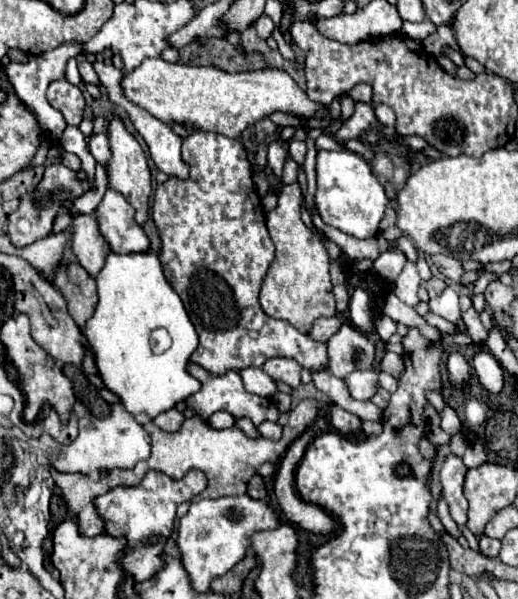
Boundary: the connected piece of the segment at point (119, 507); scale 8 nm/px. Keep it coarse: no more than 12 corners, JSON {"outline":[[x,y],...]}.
{"outline":[[149,471],[139,487],[95,499],[105,533],[127,539],[121,563],[137,583],[165,565],[177,505],[207,487]]}

